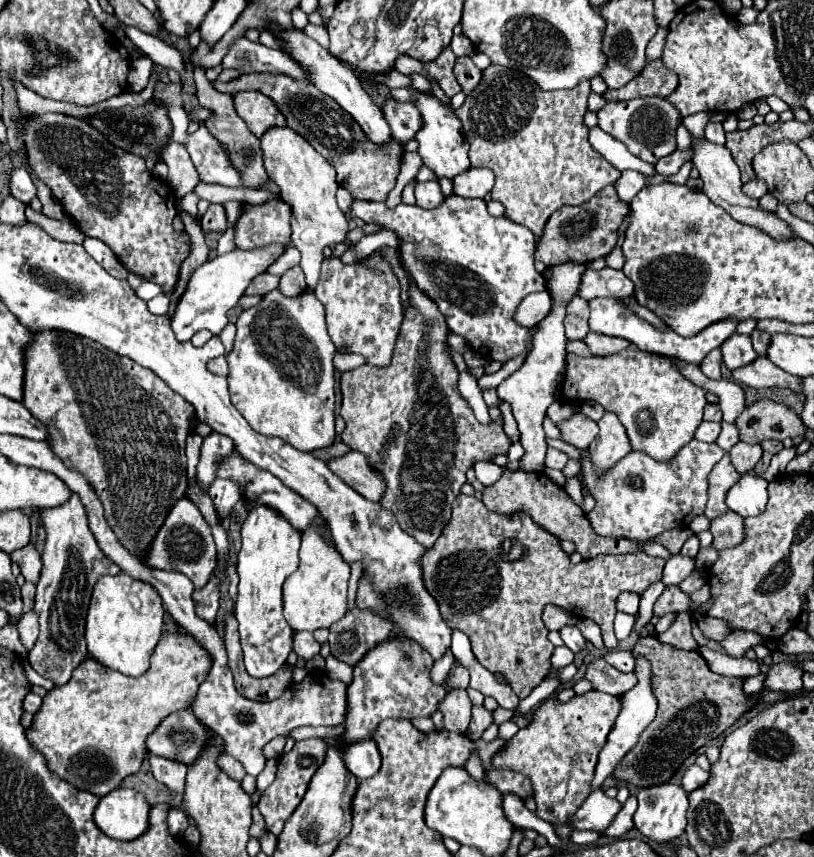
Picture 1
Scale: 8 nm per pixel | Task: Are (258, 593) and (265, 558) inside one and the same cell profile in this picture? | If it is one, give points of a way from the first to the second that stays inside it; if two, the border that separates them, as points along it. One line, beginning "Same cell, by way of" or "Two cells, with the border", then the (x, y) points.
Same cell, by way of (267, 577)

